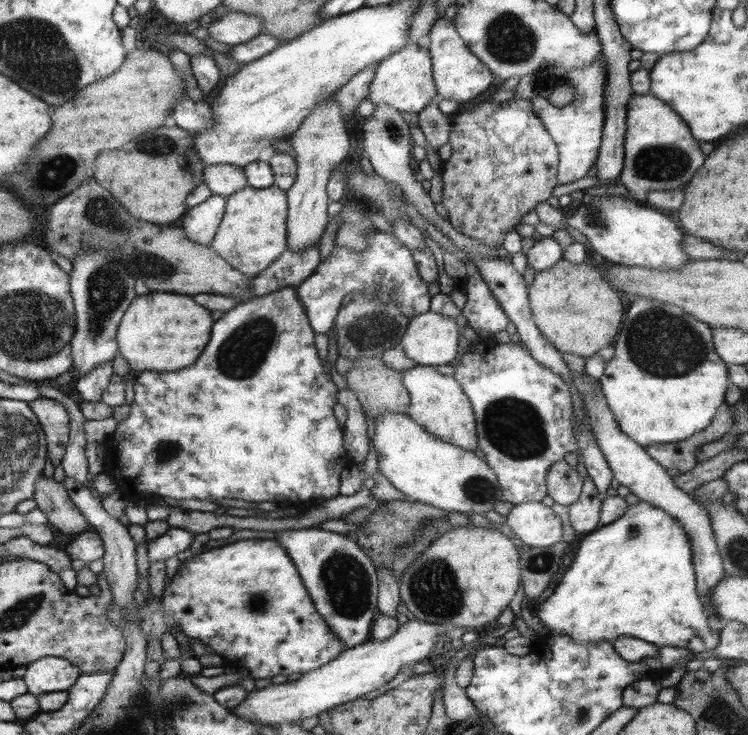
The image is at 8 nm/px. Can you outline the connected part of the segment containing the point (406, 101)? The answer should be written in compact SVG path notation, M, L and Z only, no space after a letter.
M427 42L408 44L403 50L381 60L369 86L367 98L376 104L387 104L402 112L420 112L430 101L437 98L438 88L434 81L434 65Z

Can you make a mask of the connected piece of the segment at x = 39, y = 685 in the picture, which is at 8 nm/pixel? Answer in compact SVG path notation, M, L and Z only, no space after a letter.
M57 656L44 657L26 665L22 678L27 692L34 696L70 690L83 672L76 665Z

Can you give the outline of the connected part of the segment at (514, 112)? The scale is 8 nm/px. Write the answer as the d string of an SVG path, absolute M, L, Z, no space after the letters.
M513 98L503 103L492 103L490 100L482 102L478 107L473 110L462 112L456 116L453 116L452 128L450 131L449 142L452 146L452 155L448 160L445 160L441 164L440 171L437 174L437 178L443 181L441 200L442 204L448 210L448 218L451 225L464 236L477 240L484 246L489 248L496 248L502 246L504 242L504 236L508 234L508 230L512 226L516 226L522 216L526 216L528 212L532 212L534 208L539 206L541 202L546 202L552 194L552 190L556 188L556 166L558 164L558 149L556 142L552 139L551 134L547 131L547 128L542 124L542 121L536 116L536 113L532 111L532 105L530 99Z

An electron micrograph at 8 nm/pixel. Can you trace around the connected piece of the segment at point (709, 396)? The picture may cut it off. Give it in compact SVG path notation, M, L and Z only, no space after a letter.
M628 298L628 300L630 303L628 305L627 316L630 316L630 318L624 320L623 328L621 328L624 332L620 332L618 339L616 339L616 344L613 345L616 351L614 358L606 363L604 375L599 379L608 408L614 414L614 419L616 419L620 430L624 434L630 435L632 440L640 444L640 446L645 447L652 443L675 443L686 440L693 434L704 430L712 422L716 415L716 410L718 410L720 404L724 404L724 394L727 394L727 388L731 386L730 380L728 380L726 361L714 350L714 341L712 340L714 328L704 321L690 316L676 305L664 304L651 298Z

